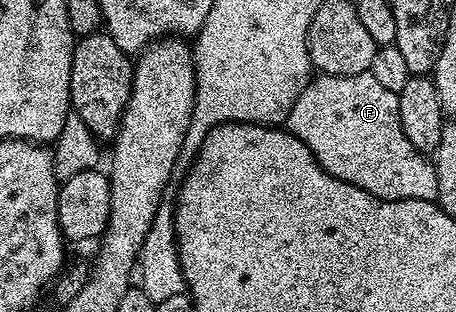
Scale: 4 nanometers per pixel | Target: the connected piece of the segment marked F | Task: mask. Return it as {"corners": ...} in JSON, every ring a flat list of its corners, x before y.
{"corners":[[369,71,360,75,316,74,293,101,285,127,309,145,313,157,330,175,373,193,373,197,389,201,439,198,439,172,434,162,418,151,401,129,398,94,385,89]]}

